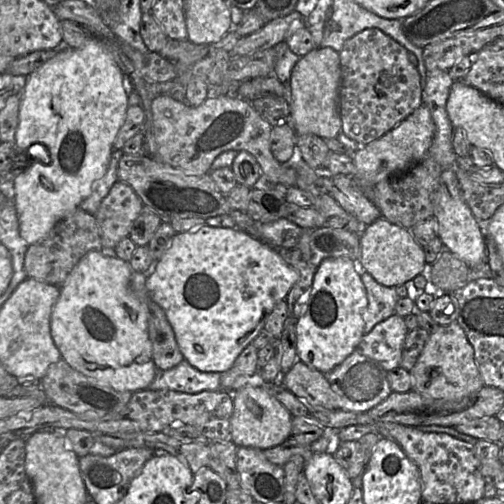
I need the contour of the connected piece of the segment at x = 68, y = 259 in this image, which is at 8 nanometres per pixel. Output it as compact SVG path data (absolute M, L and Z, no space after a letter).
M78 208L59 220L43 239L28 246L24 257L24 270L28 278L61 288L78 262L89 251L103 250L95 216Z

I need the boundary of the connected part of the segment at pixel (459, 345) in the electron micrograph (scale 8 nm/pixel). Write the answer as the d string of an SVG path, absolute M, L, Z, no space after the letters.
M457 321L439 325L436 331L430 333L410 374L412 390L435 399L461 401L485 385L475 361L474 348Z

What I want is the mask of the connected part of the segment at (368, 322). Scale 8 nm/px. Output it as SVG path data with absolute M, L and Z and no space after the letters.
M358 258L353 260L354 269L361 277L368 298L368 306L365 311L365 327L363 330L364 335L366 335L378 323L395 314L395 307L399 296L396 293L395 287L388 287L378 283L366 272Z

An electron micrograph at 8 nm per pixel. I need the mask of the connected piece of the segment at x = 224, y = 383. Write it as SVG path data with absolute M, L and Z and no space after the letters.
M251 343L237 357L233 366L221 374L221 390L234 394L246 385L250 385L250 377L257 372L258 350Z

